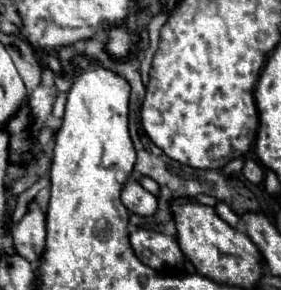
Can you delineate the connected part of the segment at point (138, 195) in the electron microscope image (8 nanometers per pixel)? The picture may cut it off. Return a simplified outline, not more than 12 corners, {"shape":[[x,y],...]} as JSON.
{"shape":[[138,181],[122,189],[122,203],[136,215],[154,215],[158,199]]}

